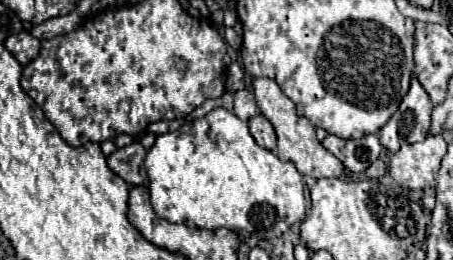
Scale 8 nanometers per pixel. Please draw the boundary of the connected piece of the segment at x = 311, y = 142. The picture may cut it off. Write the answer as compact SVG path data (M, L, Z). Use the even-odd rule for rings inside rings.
M261 76L261 78L253 78L253 88L255 88L255 100L257 100L261 114L275 128L275 134L277 134L275 154L277 154L277 158L293 162L303 176L311 176L317 180L319 178L345 178L347 176L343 164L321 146L321 142L315 136L315 128L309 124L309 120L295 114L295 104L281 92L277 82Z

